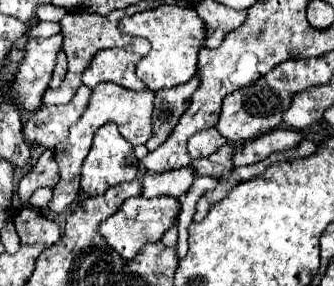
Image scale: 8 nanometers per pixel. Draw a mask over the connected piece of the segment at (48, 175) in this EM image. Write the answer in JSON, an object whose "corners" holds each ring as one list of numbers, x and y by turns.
{"corners":[[45,151,37,163,29,169,29,173,21,179,19,187,17,187,17,195,23,203,29,201,31,193,35,189,41,189,41,187,55,187,57,185,57,179,59,179,59,167,53,159,53,151]]}

